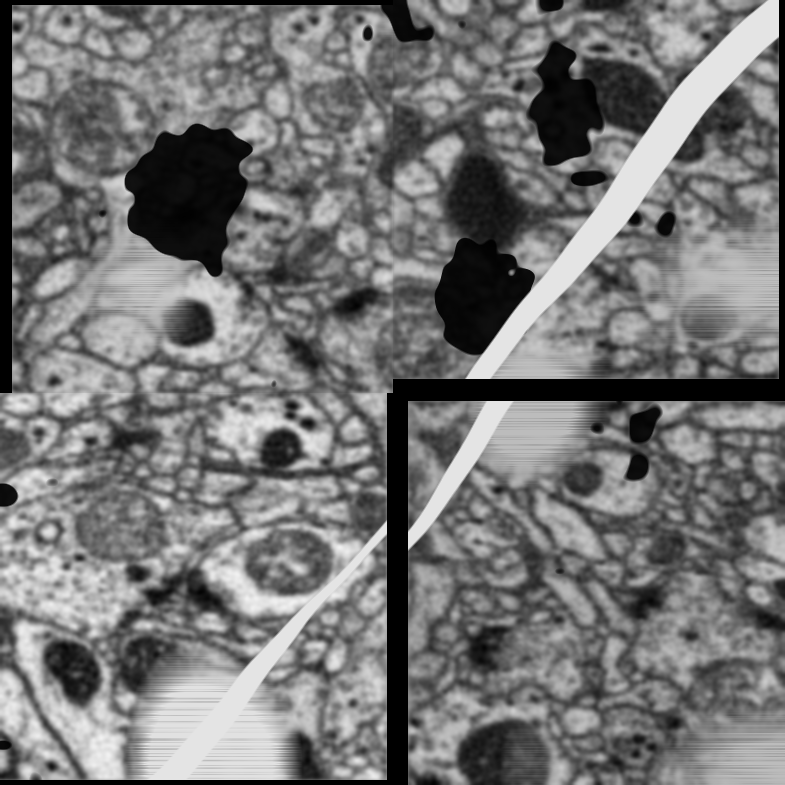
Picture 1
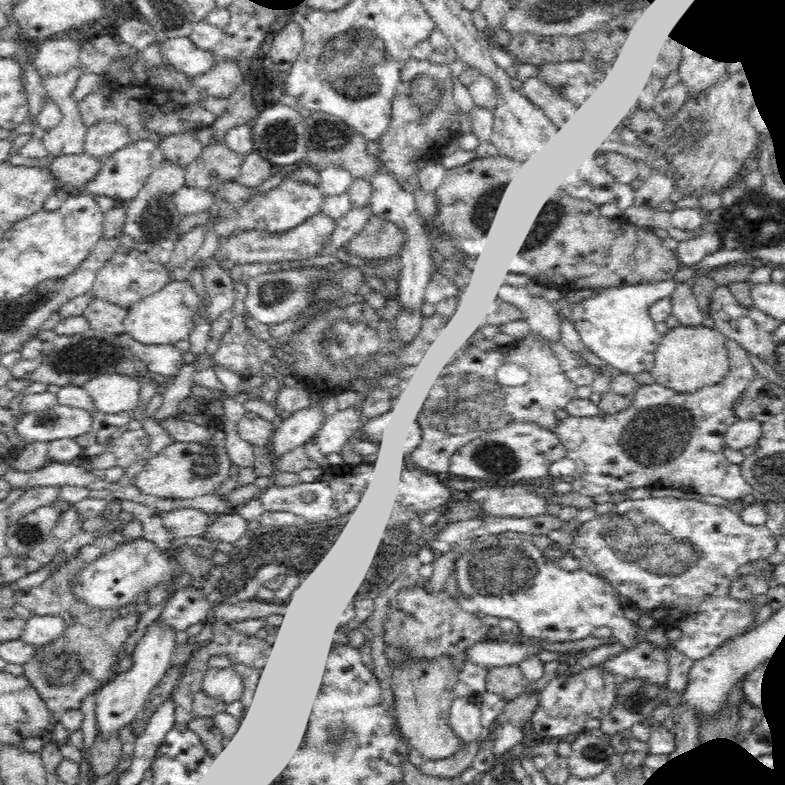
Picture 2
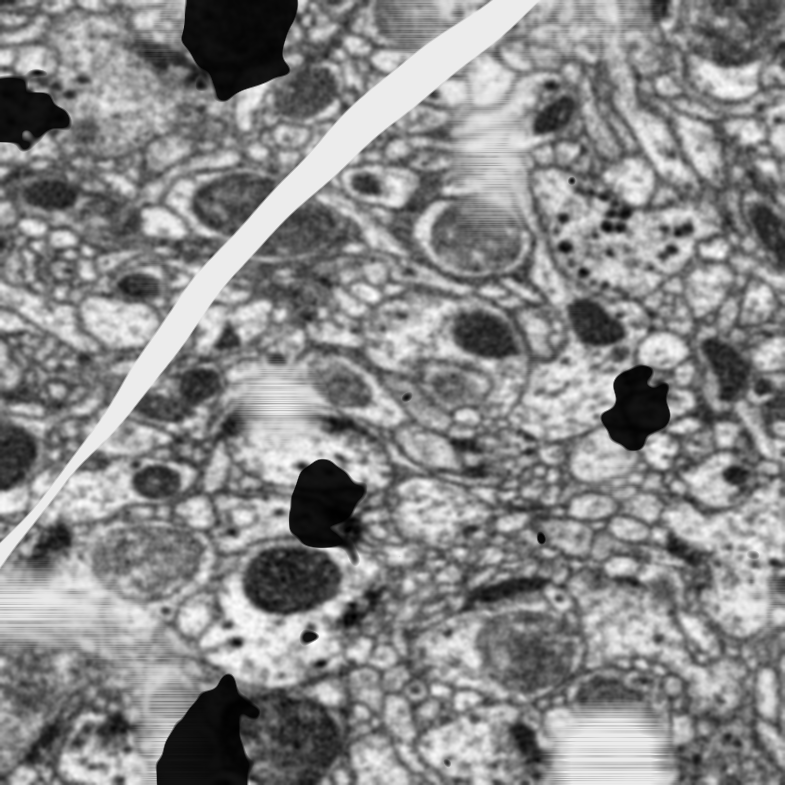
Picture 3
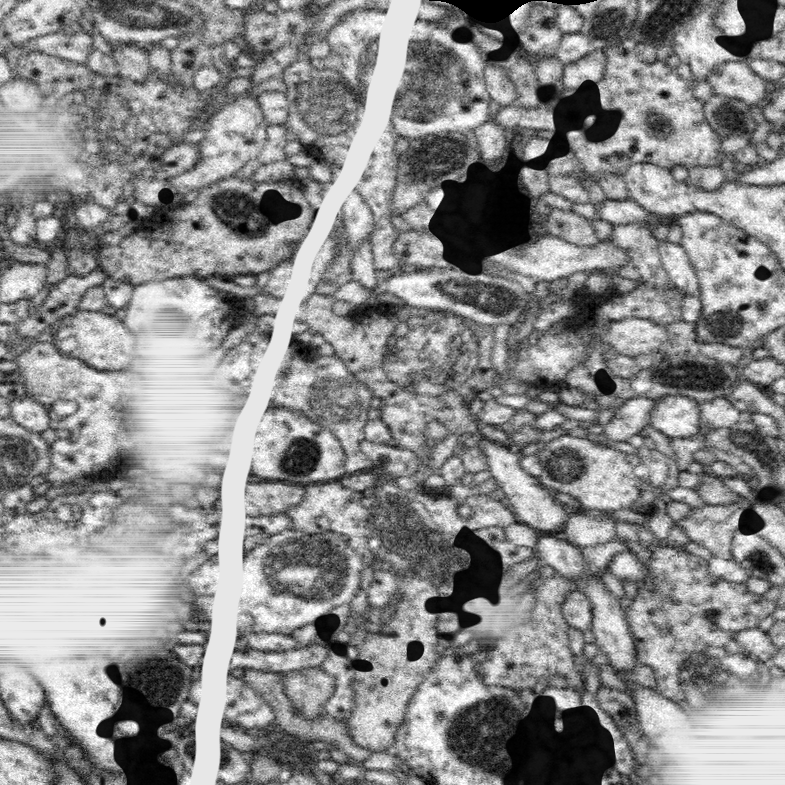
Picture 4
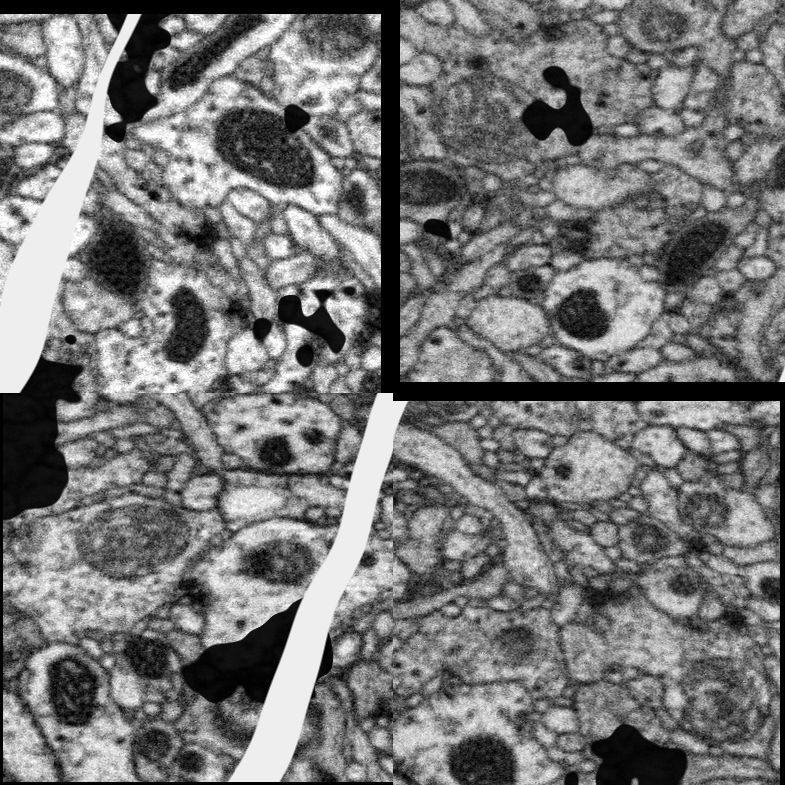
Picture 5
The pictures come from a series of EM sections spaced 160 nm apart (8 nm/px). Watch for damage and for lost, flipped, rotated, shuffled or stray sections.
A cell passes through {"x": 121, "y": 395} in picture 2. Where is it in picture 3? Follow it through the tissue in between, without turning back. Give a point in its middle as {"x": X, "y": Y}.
{"x": 660, "y": 451}

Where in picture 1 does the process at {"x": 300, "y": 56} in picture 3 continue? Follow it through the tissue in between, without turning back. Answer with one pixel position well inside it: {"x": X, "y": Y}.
{"x": 276, "y": 100}

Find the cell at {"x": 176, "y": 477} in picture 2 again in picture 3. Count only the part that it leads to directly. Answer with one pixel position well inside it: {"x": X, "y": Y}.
{"x": 606, "y": 452}

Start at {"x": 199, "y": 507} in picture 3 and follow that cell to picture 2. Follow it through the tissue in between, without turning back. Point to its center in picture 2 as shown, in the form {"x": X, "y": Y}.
{"x": 518, "y": 503}

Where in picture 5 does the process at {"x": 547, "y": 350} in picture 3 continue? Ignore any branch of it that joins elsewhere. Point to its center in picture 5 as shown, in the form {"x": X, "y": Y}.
{"x": 91, "y": 309}

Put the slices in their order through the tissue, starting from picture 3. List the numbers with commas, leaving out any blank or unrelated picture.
3, 5, 1, 4, 2

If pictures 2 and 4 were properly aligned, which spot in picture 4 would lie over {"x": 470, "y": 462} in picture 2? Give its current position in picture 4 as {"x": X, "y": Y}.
{"x": 329, "y": 457}

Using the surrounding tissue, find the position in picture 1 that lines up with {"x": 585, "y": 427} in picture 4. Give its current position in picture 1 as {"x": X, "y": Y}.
{"x": 603, "y": 442}

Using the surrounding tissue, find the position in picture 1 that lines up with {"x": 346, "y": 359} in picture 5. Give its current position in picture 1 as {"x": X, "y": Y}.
{"x": 739, "y": 336}

